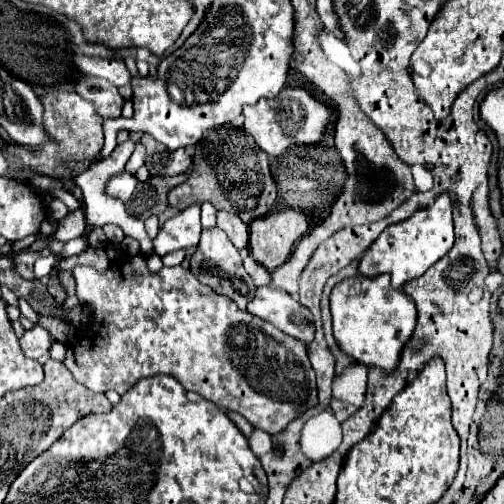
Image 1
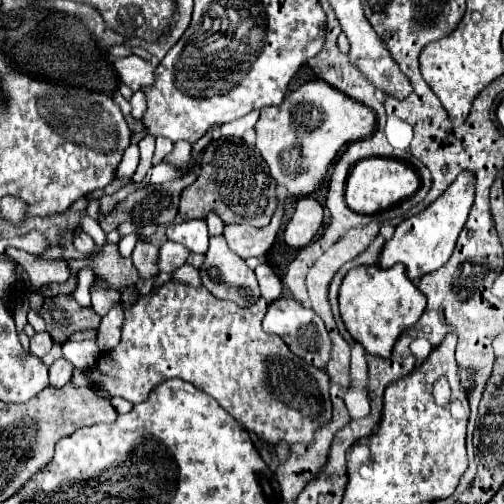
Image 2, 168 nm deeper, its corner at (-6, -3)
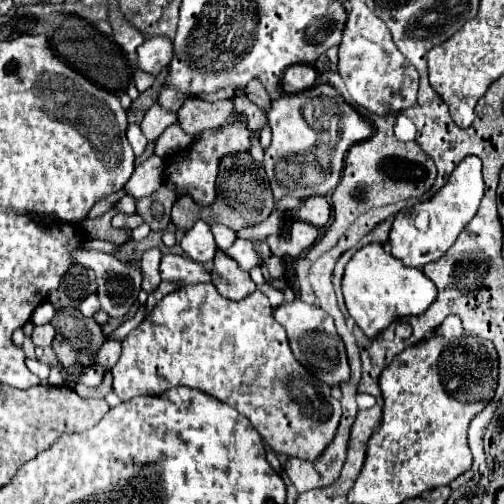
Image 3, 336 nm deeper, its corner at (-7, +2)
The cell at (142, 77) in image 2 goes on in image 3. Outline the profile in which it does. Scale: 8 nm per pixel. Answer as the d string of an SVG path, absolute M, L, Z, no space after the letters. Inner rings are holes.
M151 37L137 49L139 69L157 75L163 67L169 65L173 53L173 41L169 37Z

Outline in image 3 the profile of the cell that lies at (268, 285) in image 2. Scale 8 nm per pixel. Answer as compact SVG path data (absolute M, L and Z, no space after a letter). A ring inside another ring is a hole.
M263 283L263 285L259 285L257 289L269 297L269 301L271 301L271 307L273 307L273 309L275 309L279 303L283 303L283 293L281 293L281 291L277 291L277 289L273 289L271 285Z

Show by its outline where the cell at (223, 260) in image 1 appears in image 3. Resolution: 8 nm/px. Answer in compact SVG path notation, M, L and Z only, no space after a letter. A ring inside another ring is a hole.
M217 251L213 263L215 265L211 271L211 279L223 297L227 297L231 301L241 301L255 291L255 283L249 277L249 273L241 271L233 259L229 259L227 255Z

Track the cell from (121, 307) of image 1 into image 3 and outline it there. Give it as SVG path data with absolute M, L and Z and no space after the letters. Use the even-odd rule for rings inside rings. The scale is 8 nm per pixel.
M211 283L187 285L165 295L149 317L125 337L121 359L111 369L111 375L113 393L121 401L137 395L163 395L167 389L179 385L209 393L245 415L275 453L305 461L317 461L323 455L323 449L327 449L337 433L341 417L341 403L333 397L331 387L309 375L293 357L285 329L273 319L273 307L261 291L239 303L221 297Z

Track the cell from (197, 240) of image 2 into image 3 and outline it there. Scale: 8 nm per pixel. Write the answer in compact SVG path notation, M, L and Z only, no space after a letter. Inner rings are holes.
M197 221L195 227L191 227L183 235L181 249L189 255L189 259L193 259L197 263L213 261L213 257L217 253L217 245L215 245L215 239L211 235L209 225L205 221Z

